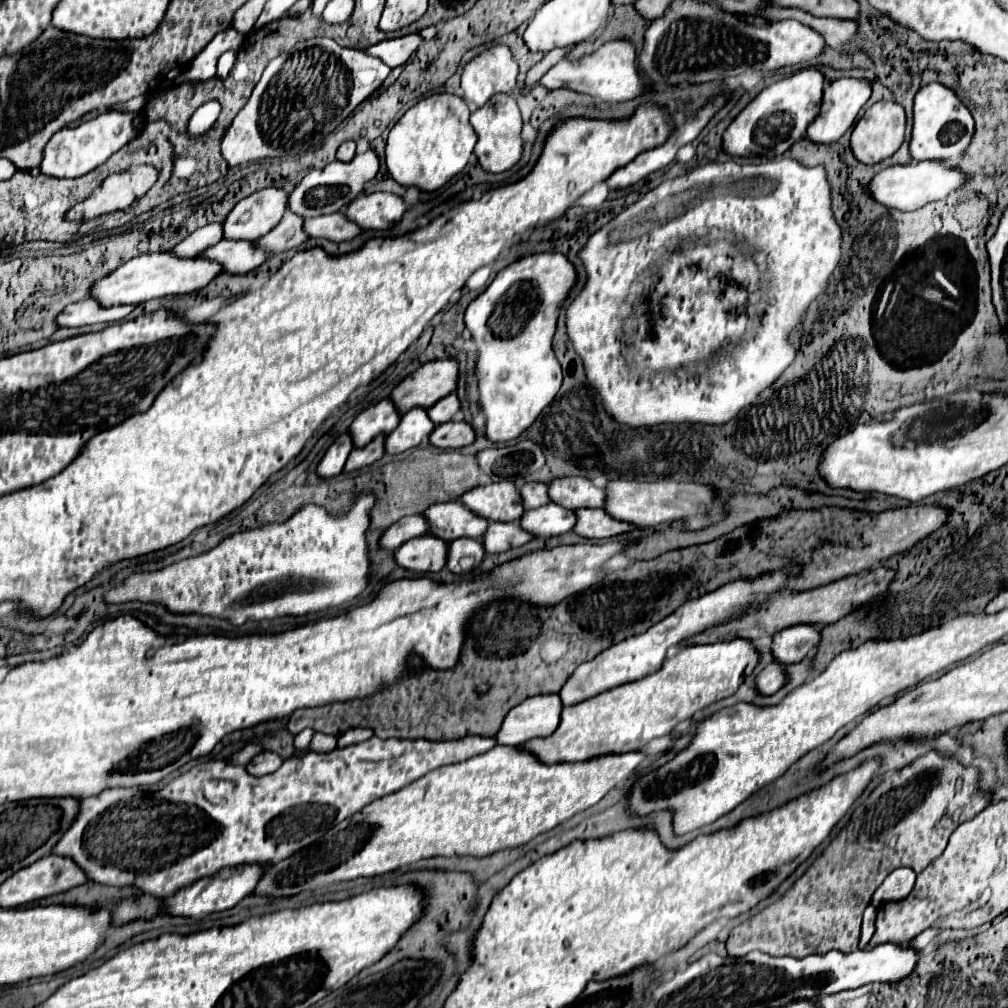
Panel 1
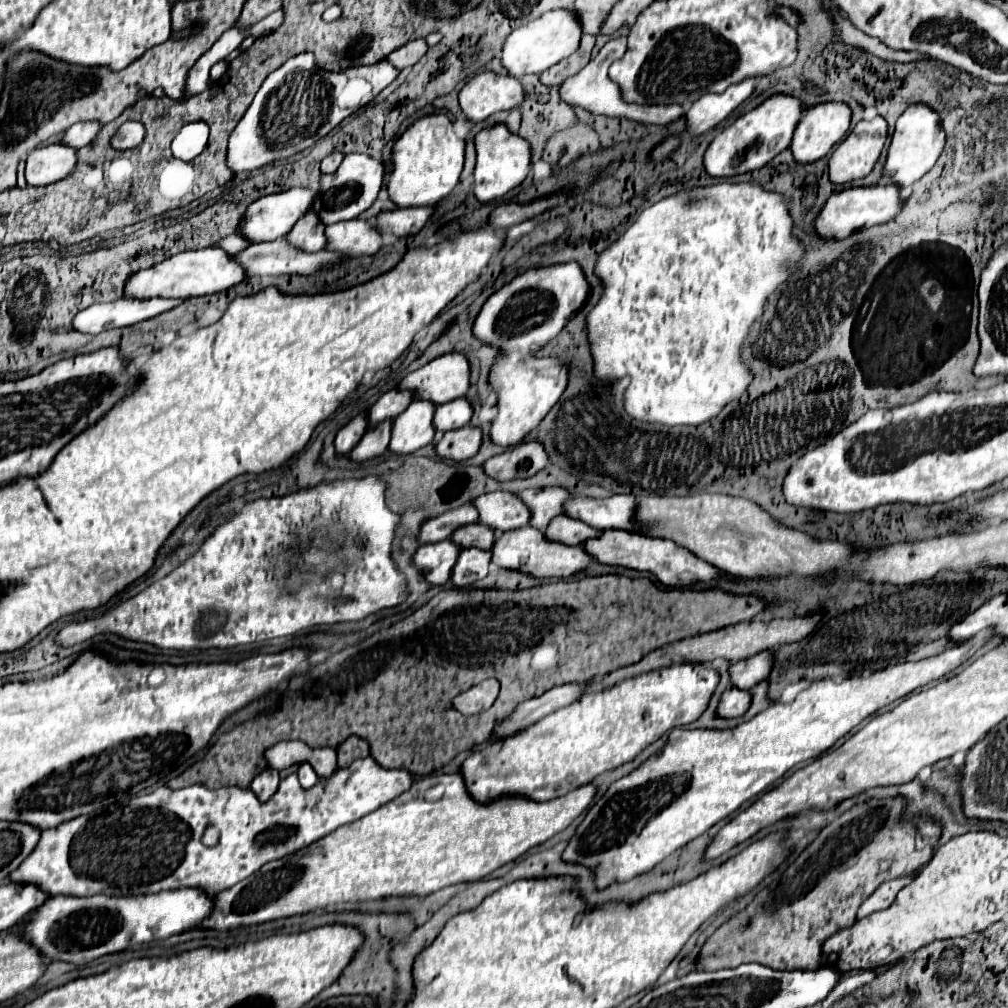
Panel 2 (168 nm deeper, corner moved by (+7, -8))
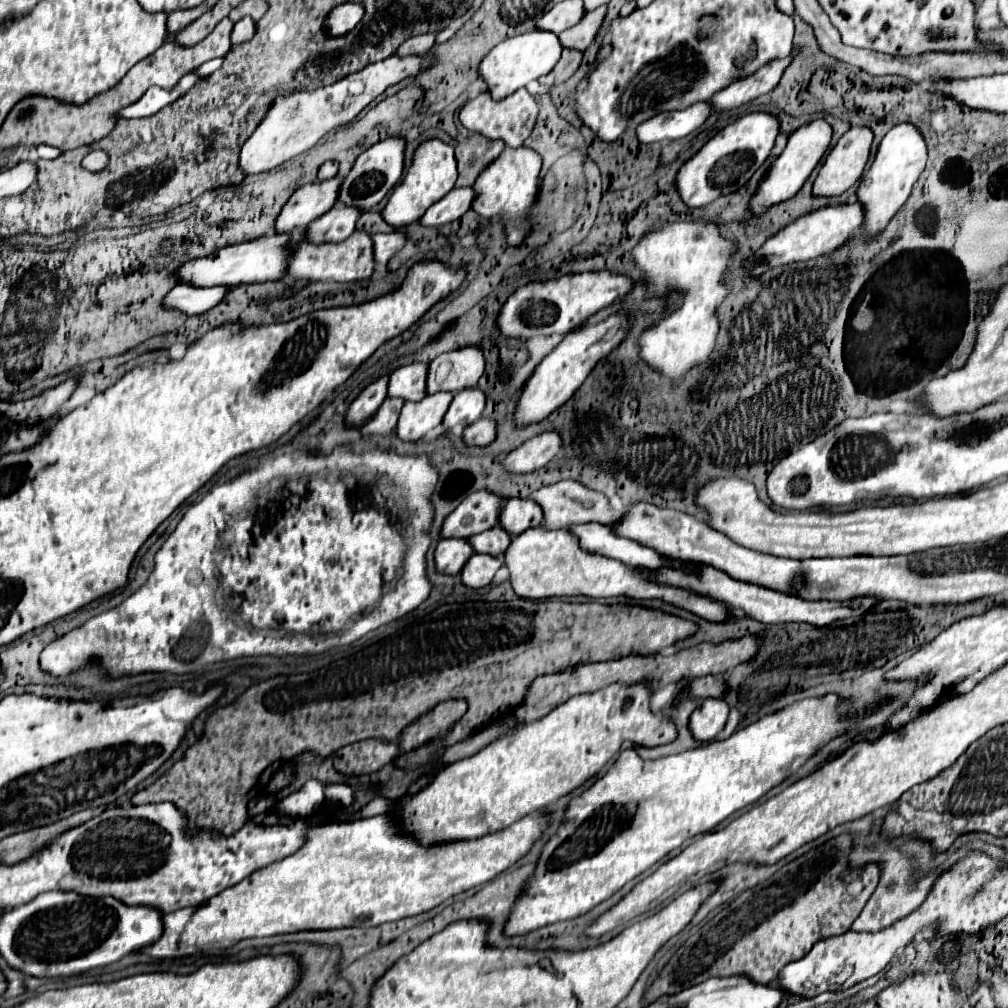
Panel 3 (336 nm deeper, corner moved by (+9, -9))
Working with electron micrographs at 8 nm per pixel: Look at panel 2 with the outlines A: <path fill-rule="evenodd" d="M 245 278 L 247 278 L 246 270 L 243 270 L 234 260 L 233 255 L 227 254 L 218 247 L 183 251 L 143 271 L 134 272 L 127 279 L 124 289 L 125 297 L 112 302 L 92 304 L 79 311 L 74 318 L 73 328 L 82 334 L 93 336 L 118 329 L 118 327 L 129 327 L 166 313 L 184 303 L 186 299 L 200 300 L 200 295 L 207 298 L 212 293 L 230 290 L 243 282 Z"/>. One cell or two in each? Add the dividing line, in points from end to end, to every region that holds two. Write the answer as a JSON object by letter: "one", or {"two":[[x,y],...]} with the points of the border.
{"A":{"two":[[125,297],[150,298],[162,296],[185,299]]}}

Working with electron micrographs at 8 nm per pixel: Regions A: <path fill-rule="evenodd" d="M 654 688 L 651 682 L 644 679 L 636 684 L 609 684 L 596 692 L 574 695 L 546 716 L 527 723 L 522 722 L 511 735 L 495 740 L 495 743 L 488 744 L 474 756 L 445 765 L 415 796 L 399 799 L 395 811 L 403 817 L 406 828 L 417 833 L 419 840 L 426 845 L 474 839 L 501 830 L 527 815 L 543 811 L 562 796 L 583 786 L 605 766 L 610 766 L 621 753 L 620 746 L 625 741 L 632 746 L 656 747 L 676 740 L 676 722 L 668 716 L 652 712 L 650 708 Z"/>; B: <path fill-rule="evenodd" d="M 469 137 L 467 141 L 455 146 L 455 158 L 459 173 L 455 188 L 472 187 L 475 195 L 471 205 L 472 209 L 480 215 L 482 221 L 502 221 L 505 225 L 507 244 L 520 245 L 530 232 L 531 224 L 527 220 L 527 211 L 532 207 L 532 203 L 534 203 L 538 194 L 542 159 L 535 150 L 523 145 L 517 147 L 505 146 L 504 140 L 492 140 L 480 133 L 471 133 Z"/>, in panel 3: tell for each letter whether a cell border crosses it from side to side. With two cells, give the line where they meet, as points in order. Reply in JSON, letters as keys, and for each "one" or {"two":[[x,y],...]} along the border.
{"A":"one","B":{"two":[[505,146],[474,178],[472,186]]}}

